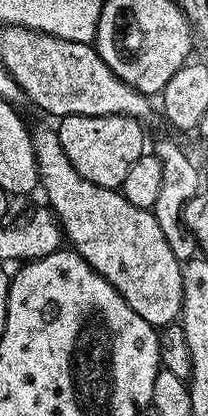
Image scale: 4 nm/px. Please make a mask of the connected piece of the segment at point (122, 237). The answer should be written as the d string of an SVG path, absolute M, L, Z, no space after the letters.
M56 127L36 128L32 129L33 146L35 148L35 162L39 170L39 188L49 201L48 207L54 216L57 217L57 223L61 226L64 239L71 243L72 251L77 252L81 257L94 268L103 278L107 278L107 282L111 282L111 286L115 286L115 290L119 290L119 294L123 294L123 298L127 302L127 306L131 306L131 310L135 310L135 314L139 314L139 318L143 318L143 322L152 324L154 328L160 330L166 328L168 324L174 323L181 315L181 303L183 302L183 274L181 273L182 261L175 258L175 253L171 251L171 245L168 244L167 238L163 238L163 230L159 230L159 222L155 222L152 211L139 206L131 206L131 202L127 202L127 198L116 188L104 188L95 182L87 182L87 178L83 178L75 170L75 166L71 166L71 162L67 162L67 154L63 154L63 145L59 143L59 134Z

